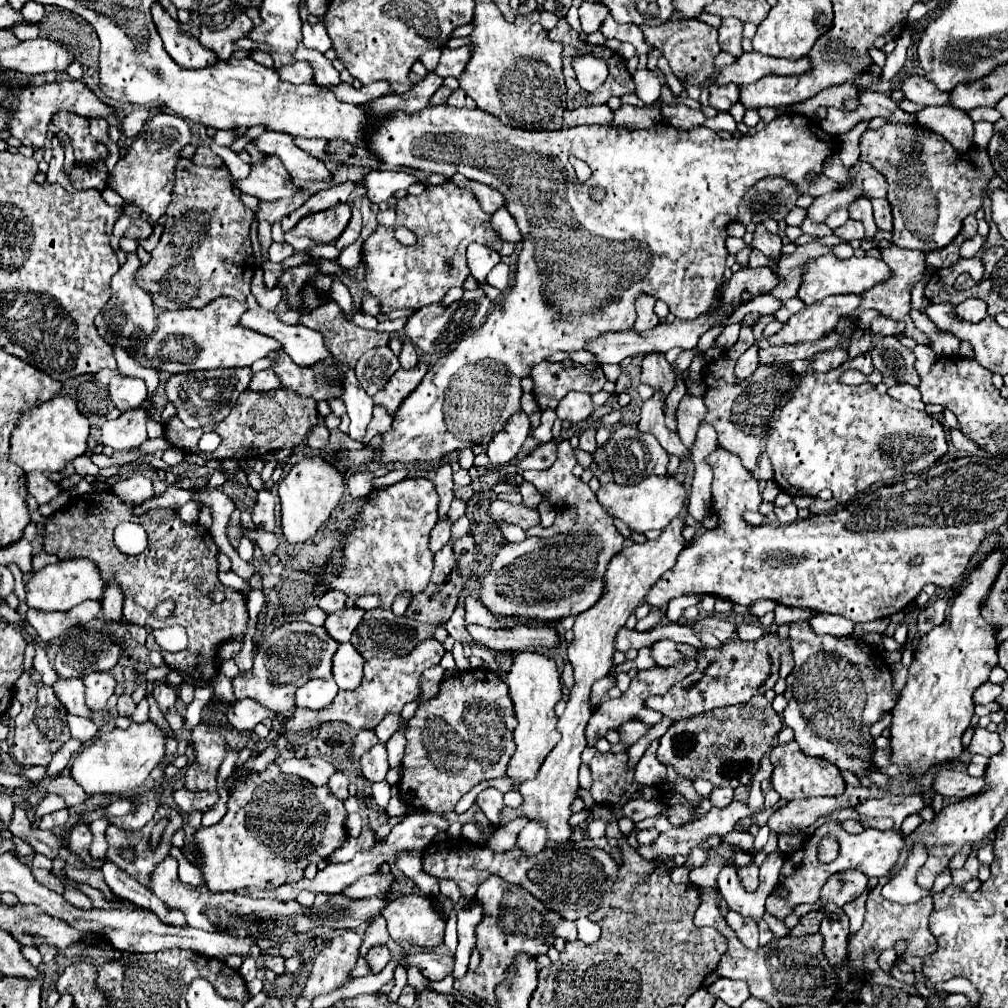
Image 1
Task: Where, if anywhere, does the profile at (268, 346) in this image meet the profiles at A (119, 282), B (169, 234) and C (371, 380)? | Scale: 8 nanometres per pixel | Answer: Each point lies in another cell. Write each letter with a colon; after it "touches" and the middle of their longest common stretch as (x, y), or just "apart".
A: touches (154, 331)
B: touches (204, 305)
C: apart

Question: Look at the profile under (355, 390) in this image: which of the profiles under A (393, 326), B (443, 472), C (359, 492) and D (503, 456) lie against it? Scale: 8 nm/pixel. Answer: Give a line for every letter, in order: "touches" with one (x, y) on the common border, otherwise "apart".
A: apart
B: apart
C: apart
D: apart

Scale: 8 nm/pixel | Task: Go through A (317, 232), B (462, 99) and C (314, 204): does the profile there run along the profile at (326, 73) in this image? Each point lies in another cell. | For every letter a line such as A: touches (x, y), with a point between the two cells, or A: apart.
A: apart
B: apart
C: apart

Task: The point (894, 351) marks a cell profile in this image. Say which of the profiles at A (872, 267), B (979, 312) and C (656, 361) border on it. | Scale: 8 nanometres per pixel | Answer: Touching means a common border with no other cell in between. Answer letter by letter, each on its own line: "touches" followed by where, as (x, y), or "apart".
A: apart
B: apart
C: apart

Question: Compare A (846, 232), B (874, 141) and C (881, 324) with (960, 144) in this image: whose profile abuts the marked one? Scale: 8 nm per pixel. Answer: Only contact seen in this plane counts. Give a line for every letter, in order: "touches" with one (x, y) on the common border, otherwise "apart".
A: apart
B: touches (950, 143)
C: apart

